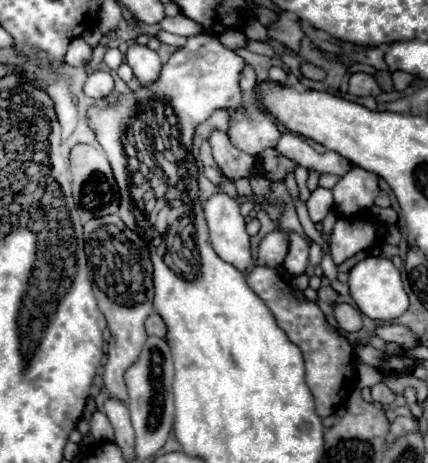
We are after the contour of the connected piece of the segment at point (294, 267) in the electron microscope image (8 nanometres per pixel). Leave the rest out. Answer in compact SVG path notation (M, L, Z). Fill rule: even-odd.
M290 232L286 236L288 236L288 242L290 242L290 250L288 250L288 256L284 260L284 268L292 276L300 276L308 268L308 248L310 248L308 240L294 234L294 232Z

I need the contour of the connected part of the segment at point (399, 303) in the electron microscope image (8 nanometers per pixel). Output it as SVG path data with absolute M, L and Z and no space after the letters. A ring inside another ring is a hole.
M382 256L362 258L356 266L350 268L348 286L350 286L350 296L356 302L356 306L374 320L390 322L408 310L408 294L404 292L400 270L388 258L382 258Z

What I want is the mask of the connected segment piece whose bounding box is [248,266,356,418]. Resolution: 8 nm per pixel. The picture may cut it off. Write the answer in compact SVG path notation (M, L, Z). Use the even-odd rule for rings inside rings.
M256 266L248 274L248 286L270 308L270 312L276 318L276 324L286 332L288 340L300 348L306 364L306 384L316 400L318 416L326 418L334 414L346 402L350 390L354 388L356 372L354 372L354 354L350 342L326 328L326 318L316 302L302 302L294 298L290 284L274 268Z

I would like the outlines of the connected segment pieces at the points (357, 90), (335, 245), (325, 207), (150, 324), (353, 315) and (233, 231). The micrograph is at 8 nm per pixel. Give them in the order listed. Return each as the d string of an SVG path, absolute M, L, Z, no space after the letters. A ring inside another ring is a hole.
M358 72L358 74L352 74L348 92L354 94L354 96L376 96L380 92L380 88L378 88L376 80L370 74Z
M370 216L360 218L338 218L330 236L330 250L336 264L352 258L356 252L364 252L378 244L376 224Z
M316 188L310 194L308 200L308 212L310 212L310 220L312 222L322 222L324 216L334 210L334 200L332 200L332 190L326 188Z
M154 312L154 314L150 314L148 316L148 320L146 320L146 332L150 334L150 336L166 336L166 324L164 324L164 320L160 318L160 314L158 312Z
M346 302L334 304L334 318L344 332L358 332L362 328L360 310L354 308L352 304L346 304Z
M214 194L202 202L202 210L216 254L238 270L246 270L252 264L250 236L238 202L226 194Z

